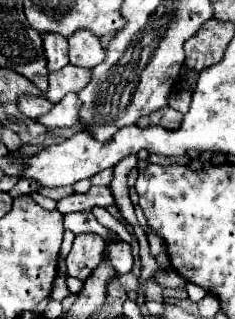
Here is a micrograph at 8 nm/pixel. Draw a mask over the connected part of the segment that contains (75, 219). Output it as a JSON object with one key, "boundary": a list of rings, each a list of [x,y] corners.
{"boundary":[[[91,211],[65,215],[65,229],[73,231],[75,235],[79,235],[79,233],[97,233],[105,241],[113,239],[113,235],[95,219],[95,215]]]}

